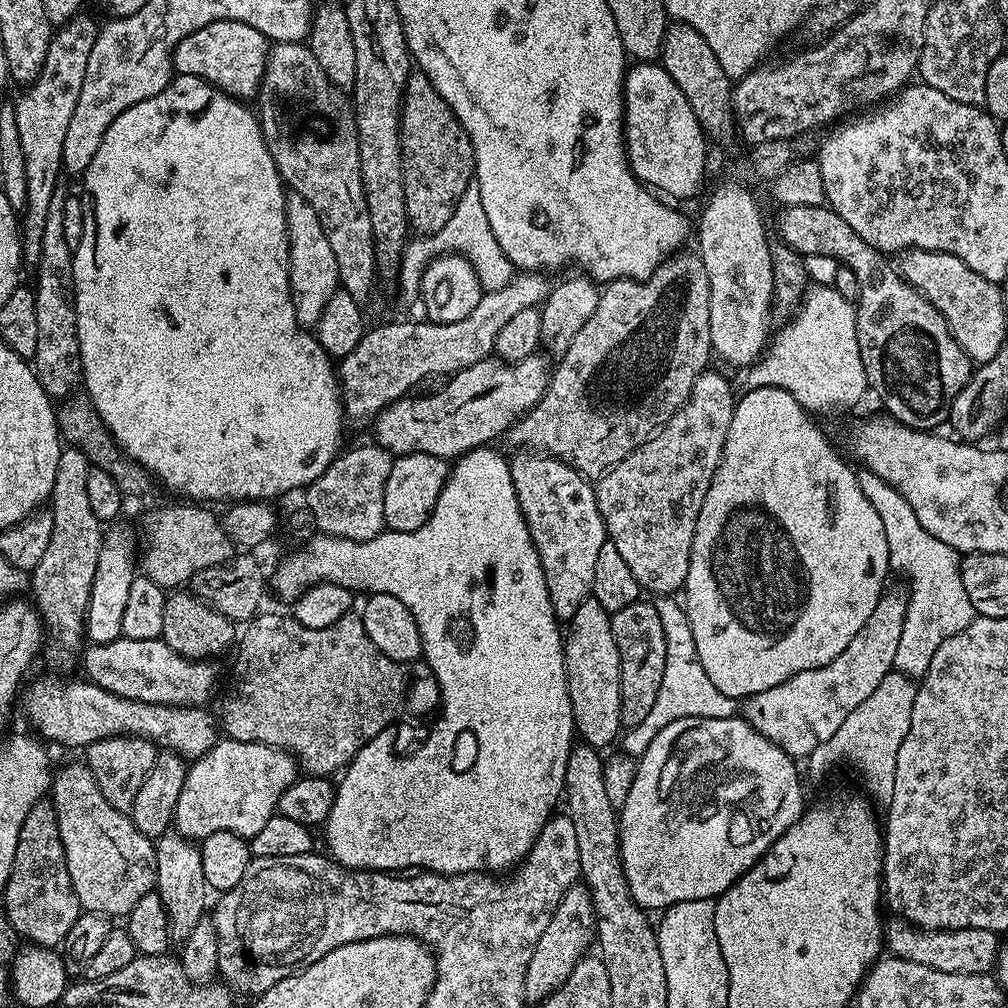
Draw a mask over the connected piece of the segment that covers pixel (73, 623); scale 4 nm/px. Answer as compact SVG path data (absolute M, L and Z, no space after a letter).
M65 447L58 458L58 474L54 474L54 490L50 501L50 511L54 518L54 534L50 534L50 546L46 550L42 562L30 574L31 603L41 620L44 621L44 635L46 637L46 656L53 664L53 669L64 670L78 660L78 653L86 640L84 630L84 617L89 615L92 607L92 583L94 582L94 570L98 570L98 554L104 545L105 529L98 518L94 518L94 510L90 506L86 494L86 474L90 465L86 454L77 448Z

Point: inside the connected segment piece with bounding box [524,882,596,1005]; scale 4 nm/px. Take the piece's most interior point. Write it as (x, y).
(572, 930)

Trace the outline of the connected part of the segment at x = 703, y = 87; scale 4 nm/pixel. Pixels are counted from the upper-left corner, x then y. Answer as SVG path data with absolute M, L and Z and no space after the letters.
M679 22L669 23L662 42L659 63L663 64L666 74L678 82L678 90L686 94L686 102L690 102L690 110L704 127L704 135L709 141L717 140L720 144L728 144L737 139L736 118L732 114L733 77L722 70L718 58L714 58L714 50L706 43L706 38L694 30L694 26L686 26Z

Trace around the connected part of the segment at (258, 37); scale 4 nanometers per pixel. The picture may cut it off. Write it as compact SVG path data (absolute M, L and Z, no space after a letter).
M219 20L202 26L202 30L194 30L194 34L186 34L172 52L172 66L181 76L200 76L228 96L248 102L259 93L269 51L268 37L255 24Z

